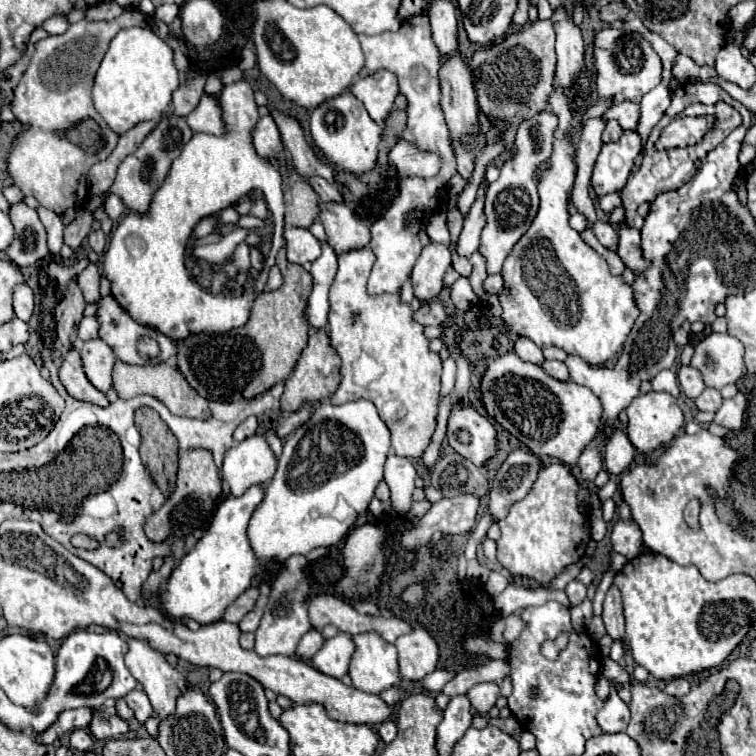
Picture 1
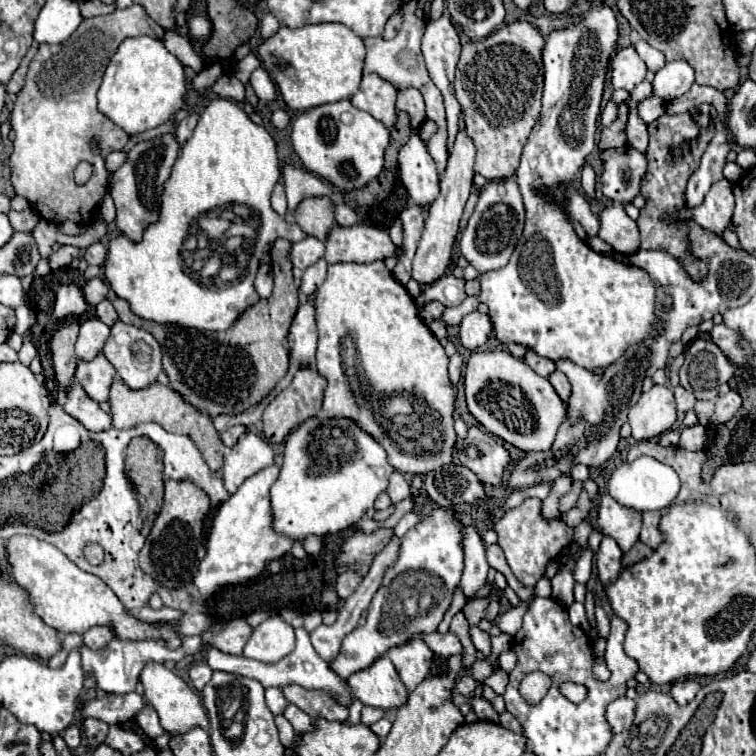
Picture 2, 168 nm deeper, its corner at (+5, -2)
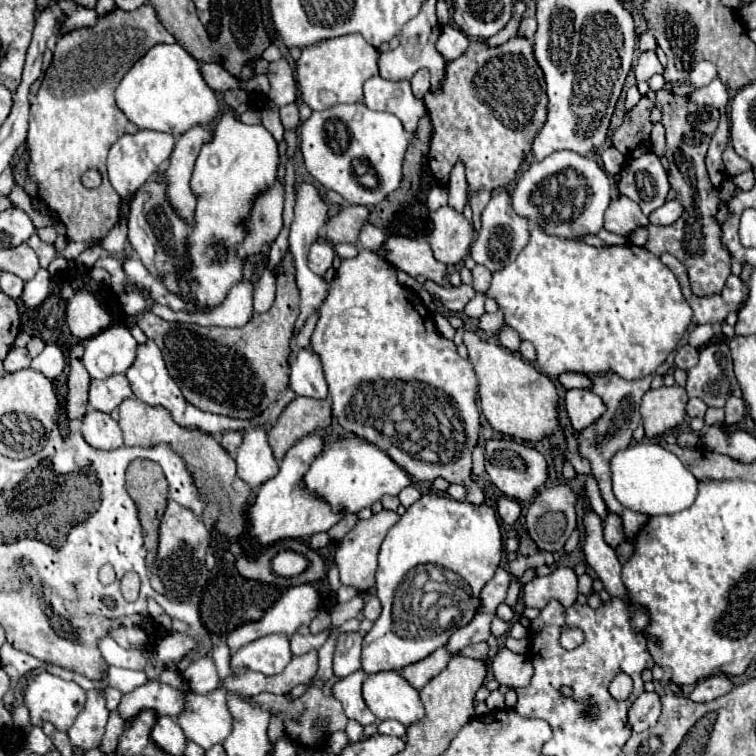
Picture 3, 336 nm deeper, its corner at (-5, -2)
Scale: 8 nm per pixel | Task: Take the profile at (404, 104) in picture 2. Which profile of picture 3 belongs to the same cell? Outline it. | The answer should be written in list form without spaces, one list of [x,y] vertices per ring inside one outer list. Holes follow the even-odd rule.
[[[417,71],[415,77],[411,79],[411,87],[413,87],[413,95],[417,99],[423,99],[425,93],[429,93],[429,75],[427,75],[427,71]]]

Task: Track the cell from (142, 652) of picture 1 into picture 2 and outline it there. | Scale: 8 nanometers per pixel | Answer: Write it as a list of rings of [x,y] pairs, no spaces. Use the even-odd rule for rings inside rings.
[[[149,663],[143,671],[141,671],[141,683],[145,687],[145,699],[149,705],[155,707],[155,711],[159,713],[161,725],[167,733],[171,735],[183,735],[185,731],[191,731],[195,727],[201,729],[209,729],[209,715],[201,703],[201,697],[173,671],[169,671],[165,665],[161,663]]]

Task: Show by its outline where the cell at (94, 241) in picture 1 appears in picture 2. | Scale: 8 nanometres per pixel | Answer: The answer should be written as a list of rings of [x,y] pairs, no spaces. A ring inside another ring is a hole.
[[[95,243],[95,245],[87,247],[87,251],[85,251],[85,261],[89,265],[99,265],[101,267],[105,263],[105,257],[107,257],[107,249],[101,243]]]

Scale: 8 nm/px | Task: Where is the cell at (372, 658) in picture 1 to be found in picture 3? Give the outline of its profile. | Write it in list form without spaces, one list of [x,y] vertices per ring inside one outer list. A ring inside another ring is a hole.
[[[399,671],[373,673],[363,681],[363,699],[377,719],[397,719],[405,727],[421,719],[423,703]]]

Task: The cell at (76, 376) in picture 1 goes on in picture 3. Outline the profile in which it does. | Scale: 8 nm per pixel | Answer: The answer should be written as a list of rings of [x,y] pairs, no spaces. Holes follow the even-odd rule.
[[[89,409],[81,419],[81,433],[95,449],[115,449],[123,445],[119,423],[103,411]]]

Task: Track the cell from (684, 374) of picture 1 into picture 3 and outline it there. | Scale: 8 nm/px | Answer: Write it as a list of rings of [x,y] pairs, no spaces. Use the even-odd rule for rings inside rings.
[[[689,399],[689,403],[687,403],[689,417],[703,417],[705,411],[707,411],[707,405],[701,399]]]

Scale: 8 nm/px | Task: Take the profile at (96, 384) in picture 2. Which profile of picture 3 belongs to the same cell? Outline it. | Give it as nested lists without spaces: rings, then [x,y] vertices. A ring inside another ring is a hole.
[[[123,373],[111,375],[107,379],[91,379],[89,387],[89,405],[93,409],[111,413],[125,397],[131,397],[133,391],[129,387],[129,381]]]

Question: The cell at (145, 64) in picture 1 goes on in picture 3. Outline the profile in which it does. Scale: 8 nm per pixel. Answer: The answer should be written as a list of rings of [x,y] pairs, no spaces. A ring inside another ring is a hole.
[[[179,43],[151,47],[121,79],[115,89],[117,107],[133,121],[139,129],[165,131],[181,135],[193,125],[209,123],[219,111],[213,89],[203,81],[199,61],[193,59]]]

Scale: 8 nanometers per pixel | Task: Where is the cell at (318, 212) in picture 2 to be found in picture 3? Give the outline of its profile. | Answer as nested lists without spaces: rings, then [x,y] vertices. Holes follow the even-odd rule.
[[[345,205],[325,223],[325,235],[333,243],[357,243],[359,227],[367,223],[369,209],[363,205]]]

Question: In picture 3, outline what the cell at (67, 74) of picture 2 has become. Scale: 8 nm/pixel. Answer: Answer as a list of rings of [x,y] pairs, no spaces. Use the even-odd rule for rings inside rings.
[[[145,3],[135,11],[115,9],[105,17],[101,17],[95,27],[71,31],[59,37],[55,45],[53,61],[45,71],[45,79],[37,93],[37,101],[31,105],[27,131],[27,149],[29,149],[27,173],[31,181],[39,185],[39,197],[43,199],[47,209],[51,213],[57,211],[59,219],[69,229],[67,237],[71,241],[91,241],[91,239],[99,241],[119,221],[119,195],[107,179],[105,161],[111,145],[125,133],[137,133],[137,125],[131,123],[115,105],[113,91],[119,79],[123,79],[123,75],[133,67],[135,59],[143,57],[155,43],[175,43],[175,37],[159,23],[155,9],[149,3]],[[91,167],[97,167],[103,173],[103,183],[97,189],[83,189],[81,175]]]

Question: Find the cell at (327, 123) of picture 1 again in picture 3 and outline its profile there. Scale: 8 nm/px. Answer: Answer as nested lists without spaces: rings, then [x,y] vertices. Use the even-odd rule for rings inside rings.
[[[351,103],[351,105],[333,105],[325,111],[313,111],[311,117],[299,127],[299,139],[301,139],[301,151],[305,157],[307,171],[325,187],[335,193],[339,193],[347,203],[375,207],[379,201],[387,197],[387,193],[395,191],[401,183],[401,161],[407,151],[407,145],[411,141],[411,135],[403,129],[399,119],[391,113],[377,113],[367,109],[365,103]],[[363,173],[375,173],[377,185],[365,187],[361,183]]]

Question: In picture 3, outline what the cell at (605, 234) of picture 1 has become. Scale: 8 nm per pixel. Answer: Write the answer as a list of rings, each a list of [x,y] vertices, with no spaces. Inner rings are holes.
[[[557,151],[541,163],[533,161],[529,169],[521,173],[517,187],[513,189],[513,207],[519,215],[543,227],[549,235],[597,235],[603,229],[603,213],[611,201],[609,193],[609,177],[597,161],[575,155],[573,151]],[[577,207],[581,207],[579,215]]]

